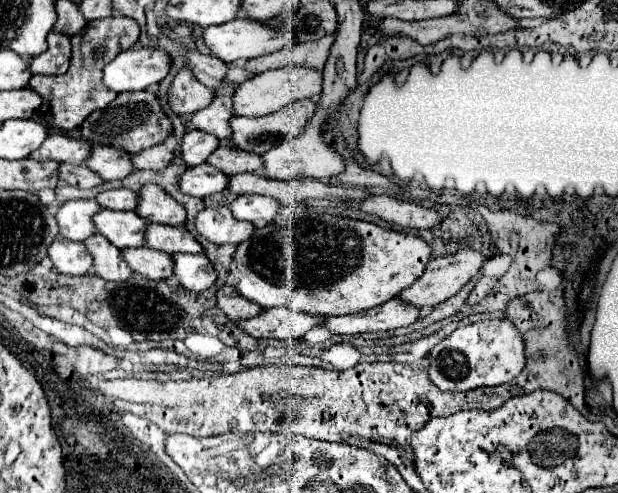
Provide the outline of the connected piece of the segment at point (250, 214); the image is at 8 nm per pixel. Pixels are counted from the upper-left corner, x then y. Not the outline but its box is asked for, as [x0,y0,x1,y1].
[230,195,280,223]

